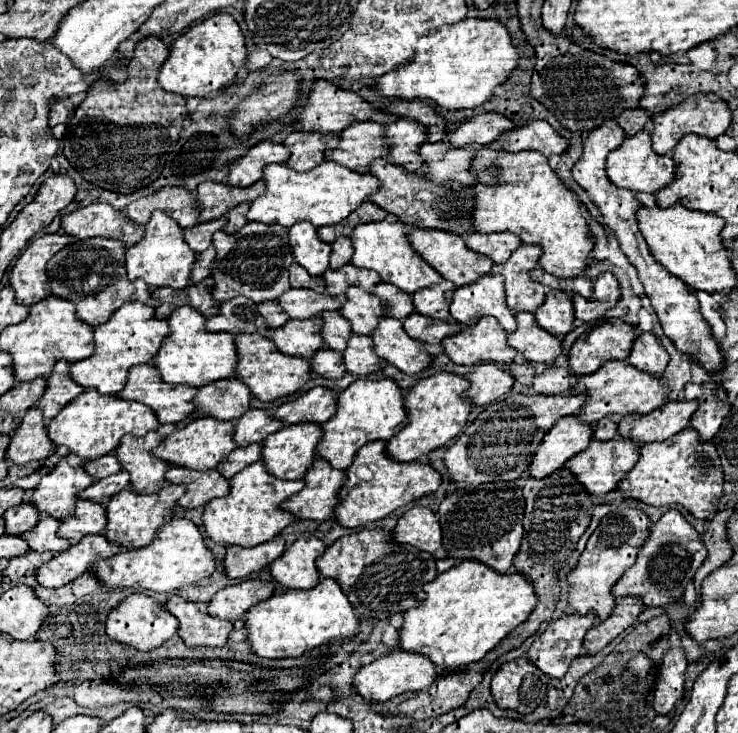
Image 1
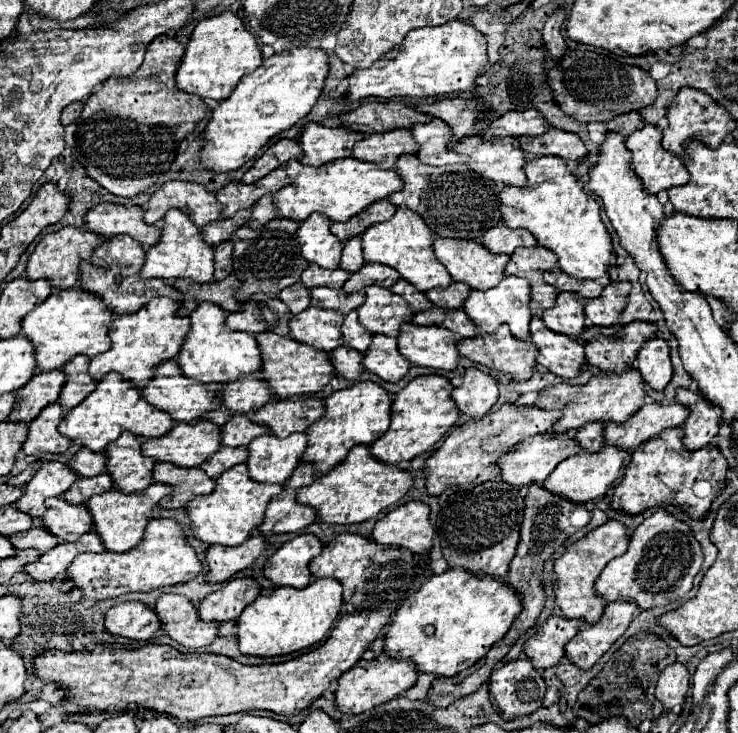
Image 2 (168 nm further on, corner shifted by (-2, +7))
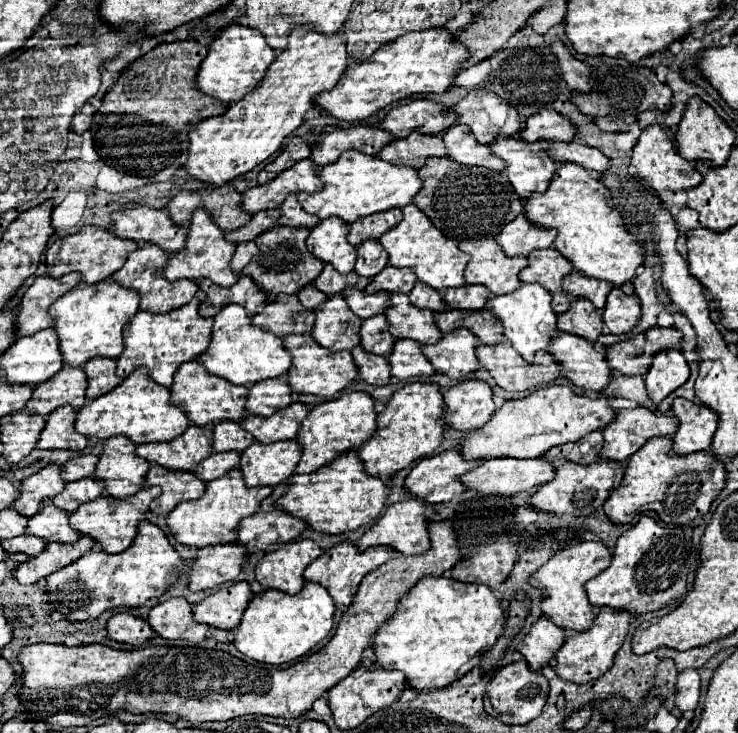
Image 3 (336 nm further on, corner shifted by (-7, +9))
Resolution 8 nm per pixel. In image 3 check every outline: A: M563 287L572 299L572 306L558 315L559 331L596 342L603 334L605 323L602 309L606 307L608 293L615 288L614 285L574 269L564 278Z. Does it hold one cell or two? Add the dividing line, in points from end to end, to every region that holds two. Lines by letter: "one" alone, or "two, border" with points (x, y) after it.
A: two, border (572, 300), (579, 297), (588, 299), (601, 310)

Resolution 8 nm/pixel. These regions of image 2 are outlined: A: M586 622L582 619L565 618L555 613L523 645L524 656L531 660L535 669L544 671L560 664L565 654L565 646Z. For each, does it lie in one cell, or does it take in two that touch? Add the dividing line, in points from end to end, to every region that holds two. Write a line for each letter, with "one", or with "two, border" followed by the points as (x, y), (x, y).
A: one

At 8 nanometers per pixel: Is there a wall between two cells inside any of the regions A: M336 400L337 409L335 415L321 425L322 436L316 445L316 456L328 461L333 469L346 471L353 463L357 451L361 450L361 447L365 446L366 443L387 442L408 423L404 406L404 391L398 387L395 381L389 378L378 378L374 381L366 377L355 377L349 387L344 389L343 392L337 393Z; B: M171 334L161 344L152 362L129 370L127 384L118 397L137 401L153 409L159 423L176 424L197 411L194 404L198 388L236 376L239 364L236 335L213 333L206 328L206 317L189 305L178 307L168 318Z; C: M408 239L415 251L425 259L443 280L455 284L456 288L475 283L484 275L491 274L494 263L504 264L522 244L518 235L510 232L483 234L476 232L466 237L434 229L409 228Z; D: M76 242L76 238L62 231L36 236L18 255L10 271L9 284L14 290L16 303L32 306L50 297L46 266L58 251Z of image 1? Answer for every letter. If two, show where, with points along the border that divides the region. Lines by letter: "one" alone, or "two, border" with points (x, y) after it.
A: one
B: two, border (151, 363), (166, 382), (184, 383), (197, 388)
C: two, border (465, 237), (463, 239), (464, 242), (471, 249), (488, 256), (494, 262)
D: one

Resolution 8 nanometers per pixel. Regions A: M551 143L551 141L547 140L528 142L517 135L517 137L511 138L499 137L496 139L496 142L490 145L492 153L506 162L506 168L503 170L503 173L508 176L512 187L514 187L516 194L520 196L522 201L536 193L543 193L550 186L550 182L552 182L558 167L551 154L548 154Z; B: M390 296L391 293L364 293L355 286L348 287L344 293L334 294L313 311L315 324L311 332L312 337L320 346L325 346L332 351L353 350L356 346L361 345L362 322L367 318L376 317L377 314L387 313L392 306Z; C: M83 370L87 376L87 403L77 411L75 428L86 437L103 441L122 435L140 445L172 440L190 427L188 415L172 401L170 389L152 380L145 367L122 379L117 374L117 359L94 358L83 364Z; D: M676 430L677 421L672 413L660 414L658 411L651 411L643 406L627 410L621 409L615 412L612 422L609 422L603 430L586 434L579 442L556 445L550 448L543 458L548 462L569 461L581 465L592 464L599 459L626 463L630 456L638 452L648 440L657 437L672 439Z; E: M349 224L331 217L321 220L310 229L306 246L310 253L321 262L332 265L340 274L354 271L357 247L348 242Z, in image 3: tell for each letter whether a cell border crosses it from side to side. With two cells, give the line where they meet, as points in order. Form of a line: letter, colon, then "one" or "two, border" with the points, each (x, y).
A: one
B: two, border (342, 293), (341, 295), (347, 305), (363, 320)
C: two, border (123, 379), (110, 391), (87, 401)
D: two, border (601, 430), (602, 444), (599, 450), (599, 458)
E: one

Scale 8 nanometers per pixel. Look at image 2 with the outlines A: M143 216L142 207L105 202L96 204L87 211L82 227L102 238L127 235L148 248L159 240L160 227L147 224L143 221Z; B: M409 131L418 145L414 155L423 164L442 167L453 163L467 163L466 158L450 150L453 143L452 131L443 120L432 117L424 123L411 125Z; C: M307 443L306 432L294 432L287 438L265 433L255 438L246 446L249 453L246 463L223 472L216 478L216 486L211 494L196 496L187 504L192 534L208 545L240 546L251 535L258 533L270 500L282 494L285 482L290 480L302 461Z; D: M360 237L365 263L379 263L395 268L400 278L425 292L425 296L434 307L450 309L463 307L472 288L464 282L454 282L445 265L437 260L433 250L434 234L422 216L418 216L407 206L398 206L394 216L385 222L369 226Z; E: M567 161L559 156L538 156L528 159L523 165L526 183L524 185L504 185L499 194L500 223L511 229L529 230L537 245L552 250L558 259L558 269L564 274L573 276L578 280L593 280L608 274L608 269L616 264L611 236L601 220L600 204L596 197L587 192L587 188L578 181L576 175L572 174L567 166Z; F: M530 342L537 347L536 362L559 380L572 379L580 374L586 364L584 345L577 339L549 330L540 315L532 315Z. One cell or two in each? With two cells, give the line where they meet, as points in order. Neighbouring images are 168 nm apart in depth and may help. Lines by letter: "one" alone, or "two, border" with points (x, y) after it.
A: one
B: one
C: two, border (246, 462), (248, 475), (251, 478), (256, 481), (281, 483), (283, 485)
D: two, border (453, 282), (445, 286), (433, 287), (425, 292)
E: one
F: one

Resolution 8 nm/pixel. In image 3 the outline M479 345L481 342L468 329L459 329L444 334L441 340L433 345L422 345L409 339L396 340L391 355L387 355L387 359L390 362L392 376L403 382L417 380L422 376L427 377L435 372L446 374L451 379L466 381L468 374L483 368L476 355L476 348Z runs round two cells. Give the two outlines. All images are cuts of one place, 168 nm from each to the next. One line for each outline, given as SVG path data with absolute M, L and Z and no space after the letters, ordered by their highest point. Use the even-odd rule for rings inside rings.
M459 329L444 334L433 345L423 345L423 353L435 367L436 373L466 381L468 374L483 368L476 355L479 345L481 342L468 329Z
M409 339L396 340L391 355L387 355L391 374L403 382L417 380L418 377L433 375L436 370L423 353L423 345Z

